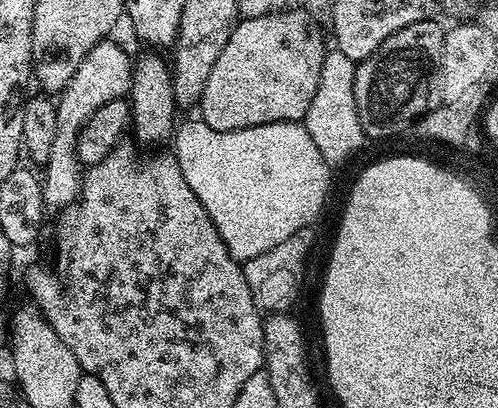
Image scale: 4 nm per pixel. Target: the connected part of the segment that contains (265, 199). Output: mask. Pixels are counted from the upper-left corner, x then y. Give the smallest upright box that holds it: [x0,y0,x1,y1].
[174,119,332,263]

